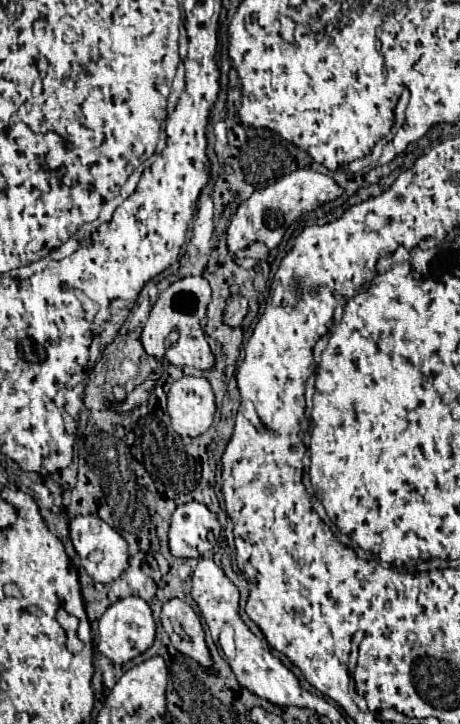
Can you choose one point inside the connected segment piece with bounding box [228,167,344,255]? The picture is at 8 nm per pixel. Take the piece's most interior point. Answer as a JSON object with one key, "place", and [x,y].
{"place":[265,216]}

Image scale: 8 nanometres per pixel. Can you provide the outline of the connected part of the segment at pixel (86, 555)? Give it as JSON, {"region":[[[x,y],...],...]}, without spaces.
{"region":[[[94,515],[74,517],[70,521],[70,539],[74,543],[76,553],[80,555],[80,561],[84,565],[86,573],[94,581],[98,581],[98,583],[112,583],[128,569],[130,551],[128,551],[126,539],[116,529],[112,529],[106,521],[102,521],[100,517],[94,517]]]}

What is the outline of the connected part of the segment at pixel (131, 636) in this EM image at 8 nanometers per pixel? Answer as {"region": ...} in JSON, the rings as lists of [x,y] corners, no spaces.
{"region":[[[140,597],[120,599],[114,605],[110,605],[106,609],[106,613],[100,617],[98,633],[100,633],[98,651],[102,655],[106,655],[108,659],[112,659],[114,663],[128,663],[130,659],[142,655],[154,643],[156,623],[154,623],[154,617],[152,617],[152,609]]]}

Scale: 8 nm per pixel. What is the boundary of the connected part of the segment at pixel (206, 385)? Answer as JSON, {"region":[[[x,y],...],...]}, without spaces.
{"region":[[[182,377],[168,391],[168,413],[172,429],[182,437],[204,433],[216,413],[212,385],[206,377]]]}

